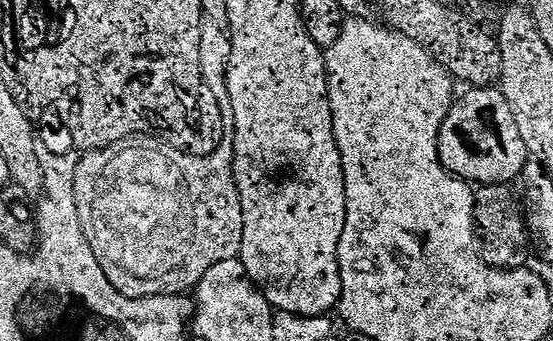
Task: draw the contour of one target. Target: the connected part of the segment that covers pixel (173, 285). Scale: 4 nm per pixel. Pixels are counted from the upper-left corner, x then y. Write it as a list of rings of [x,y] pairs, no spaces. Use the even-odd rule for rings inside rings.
[[[135,135],[122,139],[102,151],[87,151],[81,156],[74,174],[74,192],[79,217],[85,227],[88,241],[96,257],[102,262],[104,273],[112,286],[124,297],[129,299],[147,299],[157,295],[180,295],[190,293],[197,288],[198,282],[212,269],[212,265],[220,265],[220,261],[232,261],[242,254],[244,241],[244,213],[240,205],[240,193],[234,180],[234,141],[233,138],[223,139],[222,144],[210,155],[188,155],[185,150],[174,147],[154,135]]]

